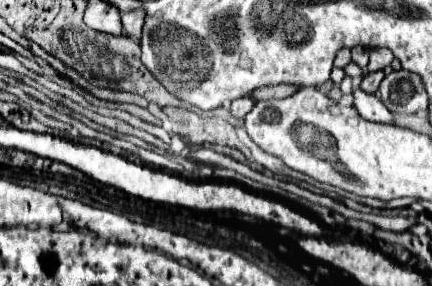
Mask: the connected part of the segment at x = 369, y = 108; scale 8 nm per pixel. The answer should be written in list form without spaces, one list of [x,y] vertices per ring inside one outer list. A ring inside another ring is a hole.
[[[359,88],[353,89],[353,107],[367,121],[379,121],[379,123],[393,121],[391,111],[381,103],[381,99],[377,95],[367,94]]]

